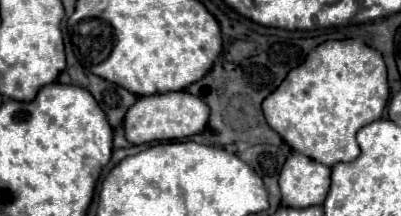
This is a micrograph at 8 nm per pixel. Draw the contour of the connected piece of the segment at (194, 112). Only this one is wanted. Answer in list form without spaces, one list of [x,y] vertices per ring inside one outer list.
[[[186,90],[168,92],[168,94],[152,94],[140,96],[134,106],[126,112],[124,118],[124,132],[126,140],[132,144],[148,144],[148,142],[168,142],[168,140],[182,140],[188,136],[198,134],[208,122],[210,108],[196,96]]]

